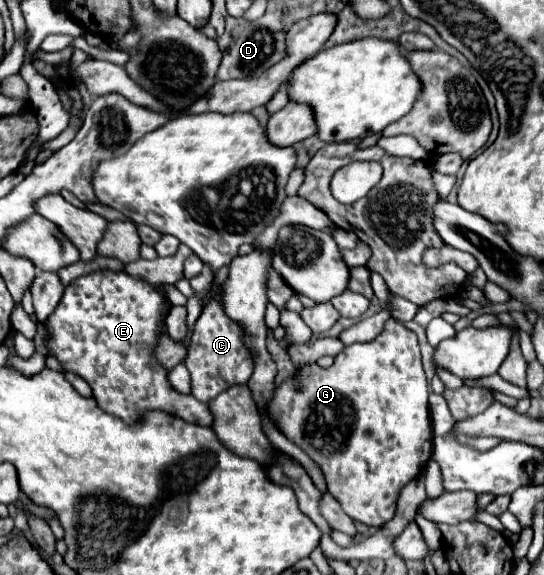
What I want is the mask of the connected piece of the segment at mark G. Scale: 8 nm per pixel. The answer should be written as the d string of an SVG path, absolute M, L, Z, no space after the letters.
M390 318L378 338L346 346L330 368L320 368L318 364L302 366L296 374L276 386L272 416L276 416L276 428L320 466L328 492L336 496L342 510L352 520L380 528L394 516L400 490L424 472L424 466L432 456L428 382L416 334Z

